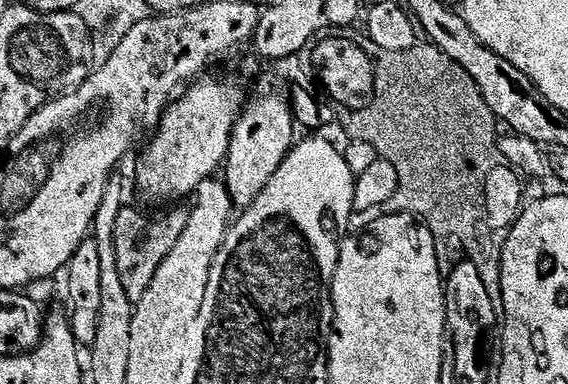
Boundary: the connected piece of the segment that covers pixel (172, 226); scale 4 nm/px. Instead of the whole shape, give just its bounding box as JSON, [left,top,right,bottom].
[114,206,189,301]

